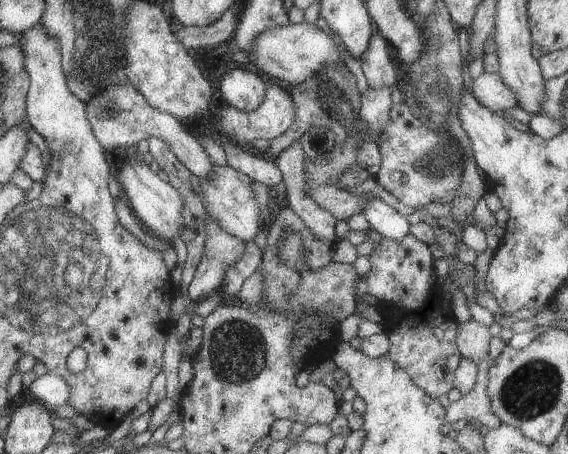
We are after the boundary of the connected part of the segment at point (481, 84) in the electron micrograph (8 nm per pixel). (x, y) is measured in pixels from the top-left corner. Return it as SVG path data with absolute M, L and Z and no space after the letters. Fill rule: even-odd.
M481 73L472 82L472 95L481 106L494 113L518 106L513 90L502 82L498 74Z

